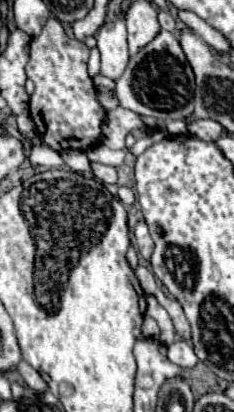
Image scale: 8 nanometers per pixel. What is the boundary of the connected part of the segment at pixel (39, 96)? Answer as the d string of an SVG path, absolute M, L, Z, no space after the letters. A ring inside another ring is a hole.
M50 18L42 32L30 42L30 58L26 76L34 82L36 90L30 98L30 116L42 142L54 150L90 150L100 142L102 122L106 112L100 108L96 88L86 72L90 50L84 42L70 38L56 18Z

